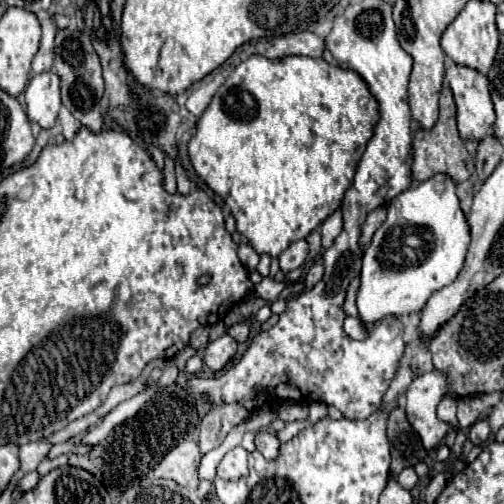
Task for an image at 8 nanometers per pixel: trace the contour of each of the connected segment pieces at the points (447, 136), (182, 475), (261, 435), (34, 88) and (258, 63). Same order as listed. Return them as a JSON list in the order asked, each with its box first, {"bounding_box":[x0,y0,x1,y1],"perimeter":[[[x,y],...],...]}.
[{"bounding_box":[412,84,474,182],"perimeter":[[[448,84],[442,88],[440,116],[438,116],[436,124],[432,126],[432,130],[418,128],[414,132],[412,146],[414,146],[414,164],[412,164],[414,180],[422,182],[422,180],[428,180],[430,176],[434,176],[438,172],[446,172],[448,176],[454,178],[454,182],[462,182],[462,180],[468,180],[472,176],[472,172],[474,172],[474,156],[468,154],[462,138],[458,136],[458,130],[456,130],[456,104],[454,104],[452,90],[450,90]]]},{"bounding_box":[156,442,200,490],"perimeter":[[[182,442],[156,468],[158,478],[172,478],[188,490],[198,488],[198,466],[200,466],[200,448],[196,442]]]},{"bounding_box":[256,432,280,458],"perimeter":[[[258,432],[256,434],[256,450],[260,450],[262,456],[274,458],[274,456],[278,456],[278,448],[280,448],[280,440],[276,438],[274,432]]]},{"bounding_box":[26,70,60,128],"perimeter":[[[54,70],[36,74],[30,78],[26,92],[26,108],[30,120],[38,122],[42,128],[50,128],[56,122],[60,102],[60,78]]]},{"bounding_box":[188,54,378,258],"perimeter":[[[252,54],[234,68],[200,116],[188,154],[196,174],[230,206],[238,232],[258,254],[266,252],[276,258],[292,242],[304,240],[310,232],[318,230],[340,208],[378,120],[378,102],[364,78],[354,70],[344,70],[310,56],[270,60]]]}]

